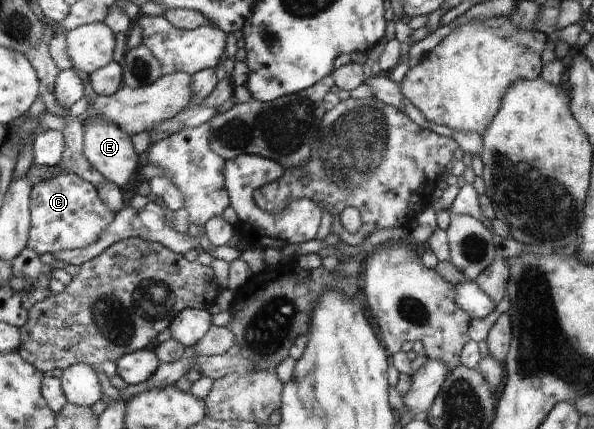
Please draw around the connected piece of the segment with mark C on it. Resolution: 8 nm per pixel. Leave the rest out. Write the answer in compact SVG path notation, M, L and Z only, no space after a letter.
M69 172L43 180L34 185L31 193L31 219L29 248L40 256L43 253L60 252L73 248L86 248L106 234L107 228L117 217L116 213L101 201L97 188L78 175Z

